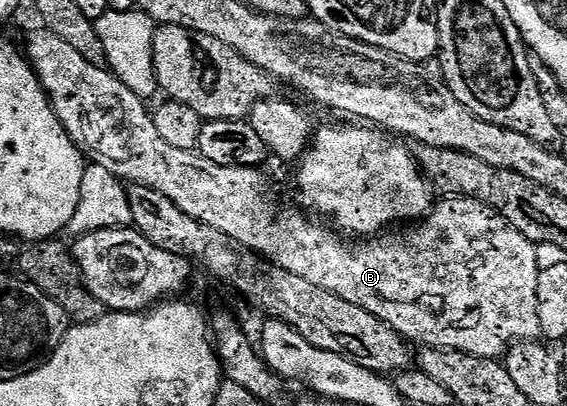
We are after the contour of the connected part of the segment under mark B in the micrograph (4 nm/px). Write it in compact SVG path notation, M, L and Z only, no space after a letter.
M47 29L39 30L28 39L26 58L36 70L58 121L91 162L102 165L102 169L110 169L110 173L117 175L125 184L137 183L162 193L162 197L170 197L170 201L174 201L182 213L194 217L194 221L226 233L226 237L255 251L273 267L294 273L294 277L303 277L318 285L318 289L326 289L326 293L334 293L342 297L342 301L350 301L350 305L358 305L358 309L374 313L374 317L386 321L386 325L413 344L461 351L483 359L500 359L512 344L541 338L537 244L522 237L518 229L508 226L493 207L487 207L477 199L444 197L423 219L405 226L401 235L384 233L367 241L352 242L345 241L339 234L331 235L326 228L311 223L303 210L280 211L276 215L263 170L214 165L214 161L206 161L206 157L196 151L174 149L174 145L158 137L158 129L152 120L153 112L144 108L145 100L133 93L107 66L99 67L86 61L86 57L82 57L82 53L78 53L78 49L73 49L67 41L62 41L62 37Z

